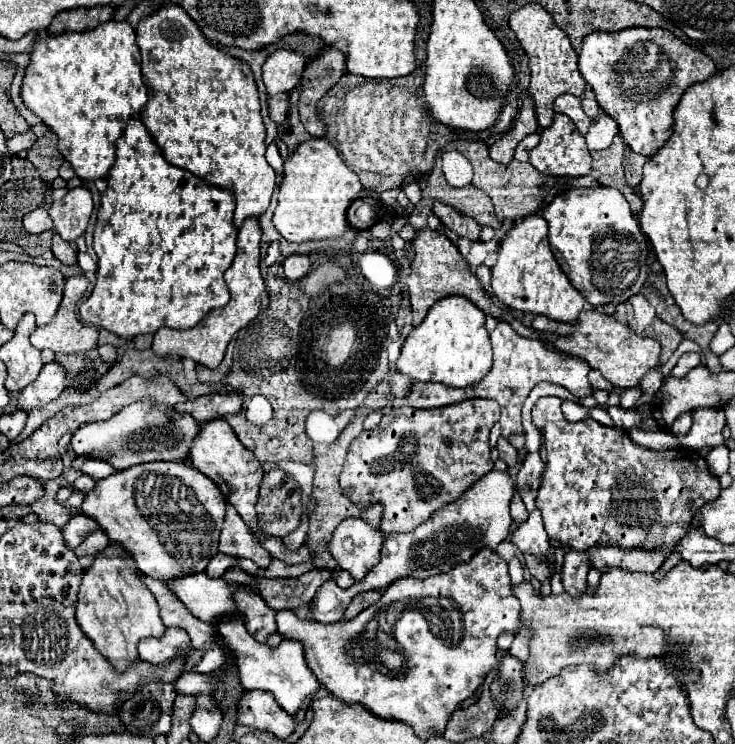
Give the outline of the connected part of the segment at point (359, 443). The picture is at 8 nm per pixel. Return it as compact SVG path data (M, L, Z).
M463 400L461 404L443 406L435 410L415 410L409 406L393 406L381 416L381 422L373 430L363 430L351 444L347 452L345 466L339 474L341 492L353 500L361 510L371 504L381 504L381 524L379 530L391 532L411 532L415 526L423 524L433 512L451 504L467 488L471 488L481 476L493 470L493 460L489 458L489 430L497 422L497 402L495 400Z

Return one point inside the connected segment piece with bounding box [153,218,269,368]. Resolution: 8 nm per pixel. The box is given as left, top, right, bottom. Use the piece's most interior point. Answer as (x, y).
(206, 343)

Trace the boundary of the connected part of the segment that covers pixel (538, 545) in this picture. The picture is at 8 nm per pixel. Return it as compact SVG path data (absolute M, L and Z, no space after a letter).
M535 508L527 522L519 524L519 528L513 532L513 544L521 550L521 552L529 552L533 556L547 556L551 542L549 536L543 528L543 520L541 520L541 512Z

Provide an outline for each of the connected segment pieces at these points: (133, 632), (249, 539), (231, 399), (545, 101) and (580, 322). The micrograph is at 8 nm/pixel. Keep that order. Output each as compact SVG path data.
M109 544L105 552L95 556L95 562L83 574L77 600L77 622L95 648L113 664L117 672L125 672L133 662L139 662L137 644L149 636L161 636L165 626L159 618L157 602L149 588L141 582L135 560L117 544Z
M227 506L227 516L225 516L225 524L223 524L221 538L219 538L219 550L229 556L249 558L261 570L265 570L271 562L269 552L265 552L265 548L261 548L261 544L253 540L253 534L249 532L247 524L231 506Z
M209 394L209 396L199 396L195 400L187 400L183 404L175 404L173 408L177 412L187 412L193 414L195 420L199 422L209 422L213 418L221 418L227 414L237 414L241 412L241 394Z
M527 4L511 14L509 28L515 32L521 48L529 56L529 74L531 74L531 86L529 94L535 102L535 114L541 128L551 126L553 122L553 100L561 94L577 94L583 96L585 80L577 66L577 54L571 48L571 42L567 34L553 22L549 12L539 4Z
M583 310L577 318L577 328L569 336L549 334L549 342L569 356L585 360L593 370L599 370L613 386L631 388L637 386L645 372L657 368L661 346L653 338L635 334L629 326L617 322L613 316L607 316L599 310Z

